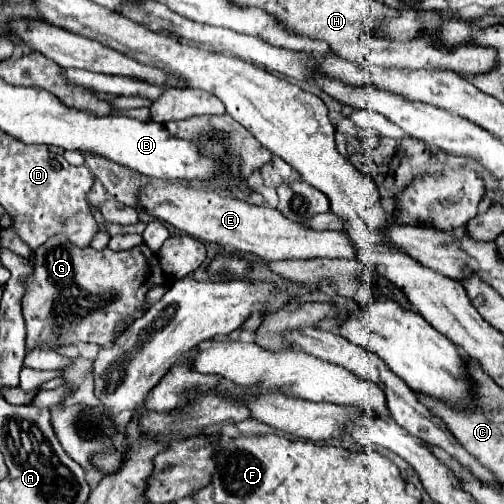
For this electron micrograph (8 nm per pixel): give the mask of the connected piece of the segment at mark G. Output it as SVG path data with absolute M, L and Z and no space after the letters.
M55 236L47 240L37 250L37 276L35 276L35 302L23 302L23 316L27 322L27 350L39 346L65 346L69 342L95 342L105 346L115 340L115 326L125 316L139 318L143 314L143 298L147 290L155 284L163 284L165 274L159 266L159 258L147 248L147 244L139 244L131 250L113 252L111 248L93 250L93 248L77 248L67 242L63 236Z

